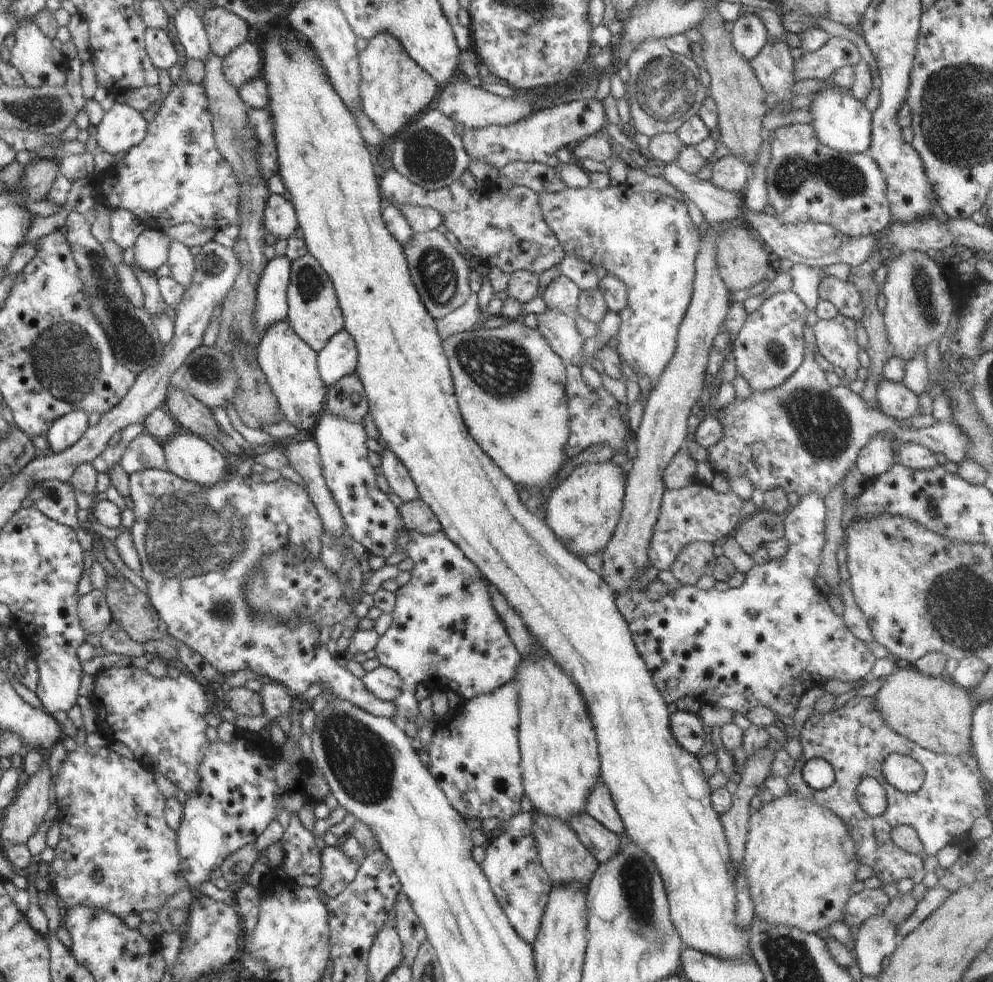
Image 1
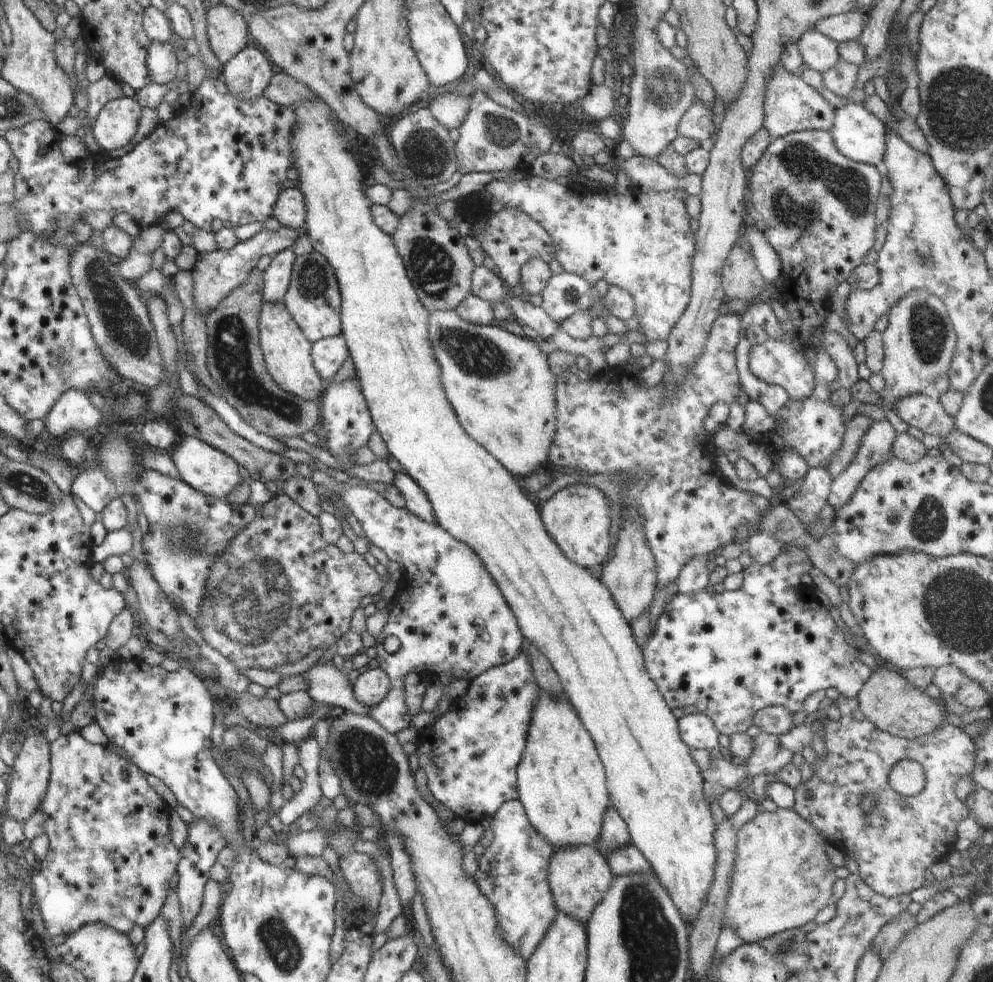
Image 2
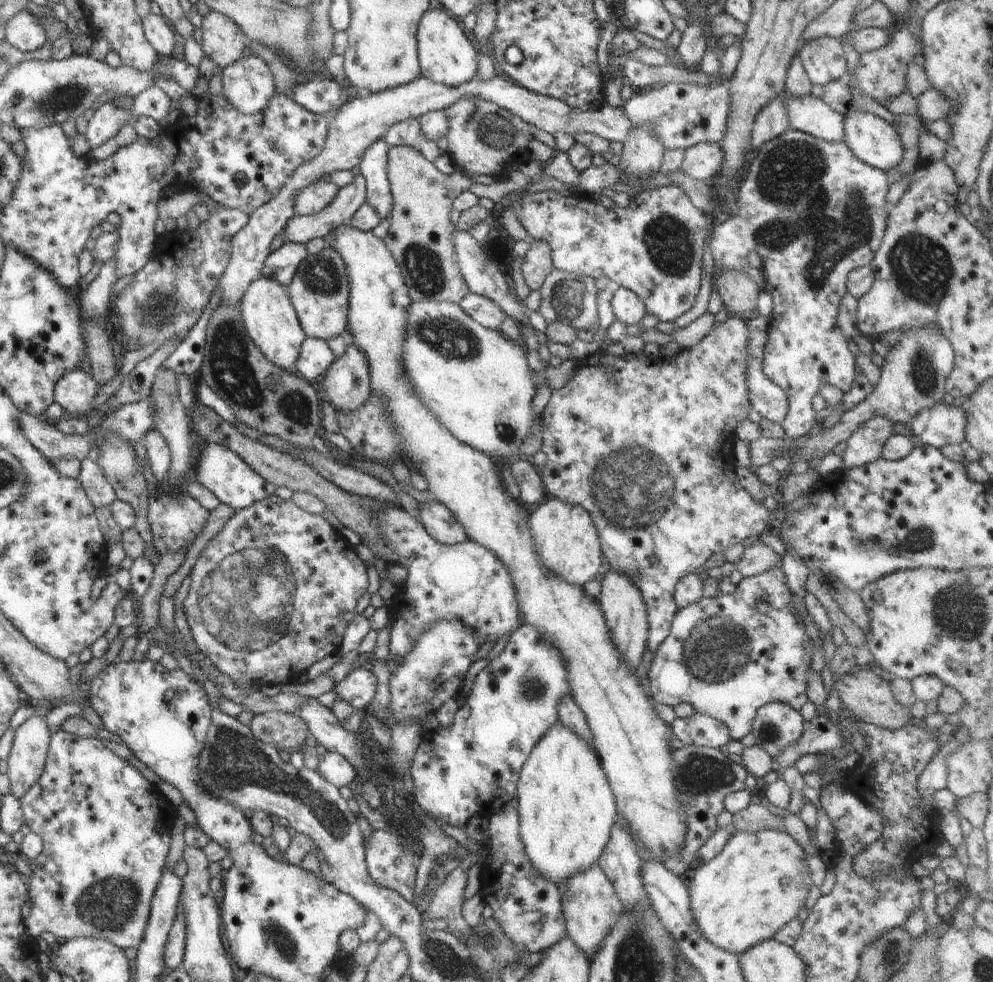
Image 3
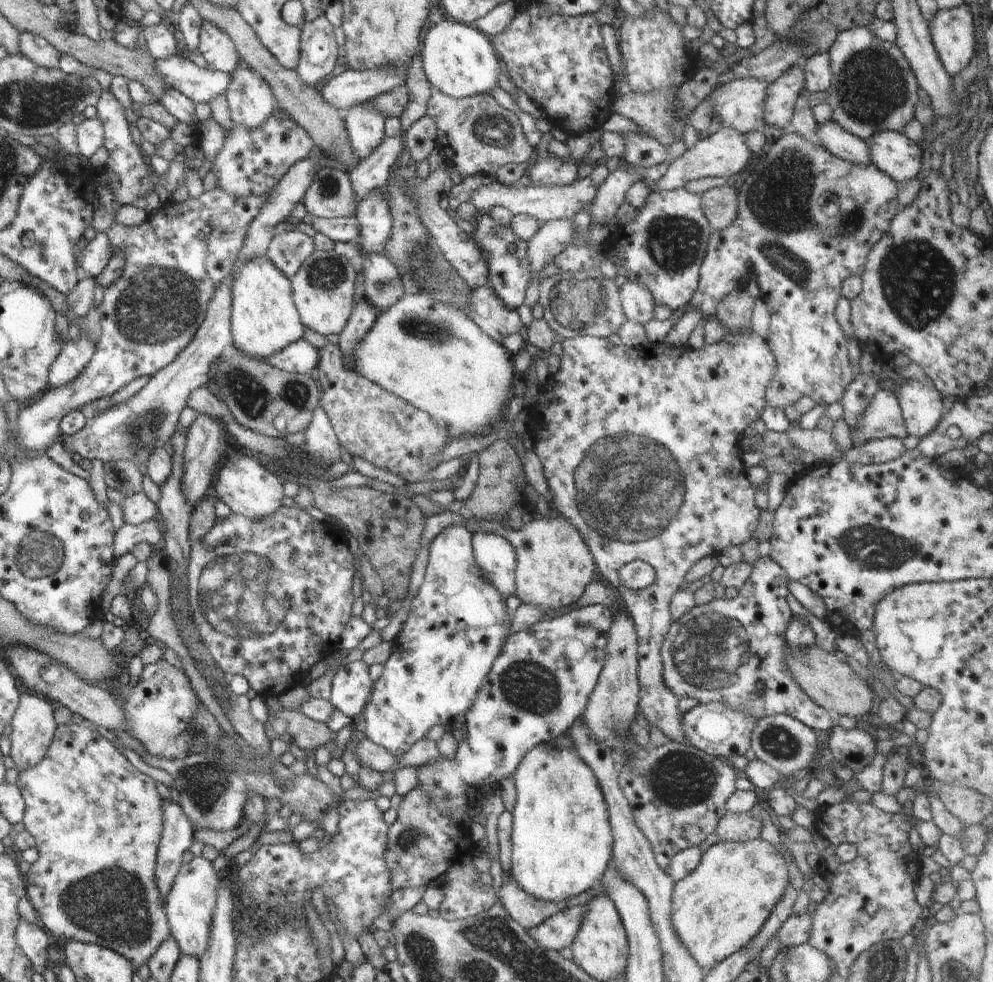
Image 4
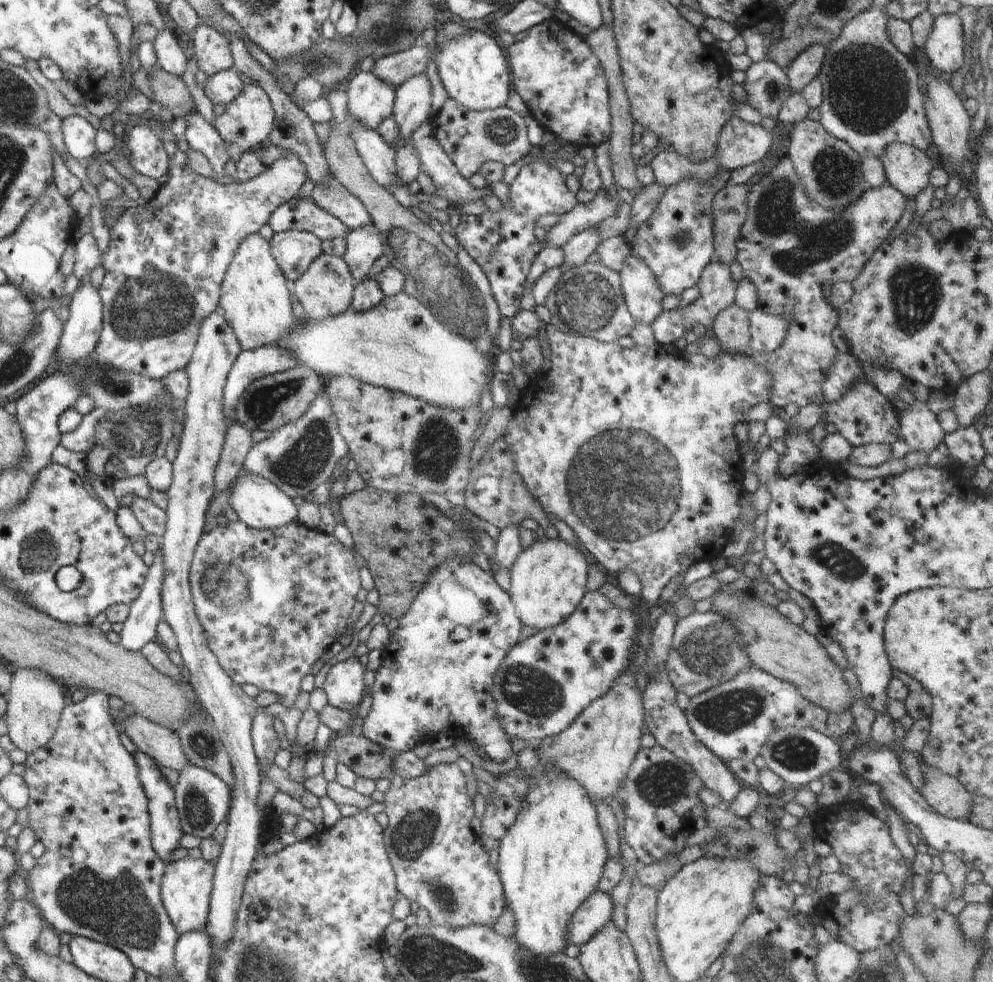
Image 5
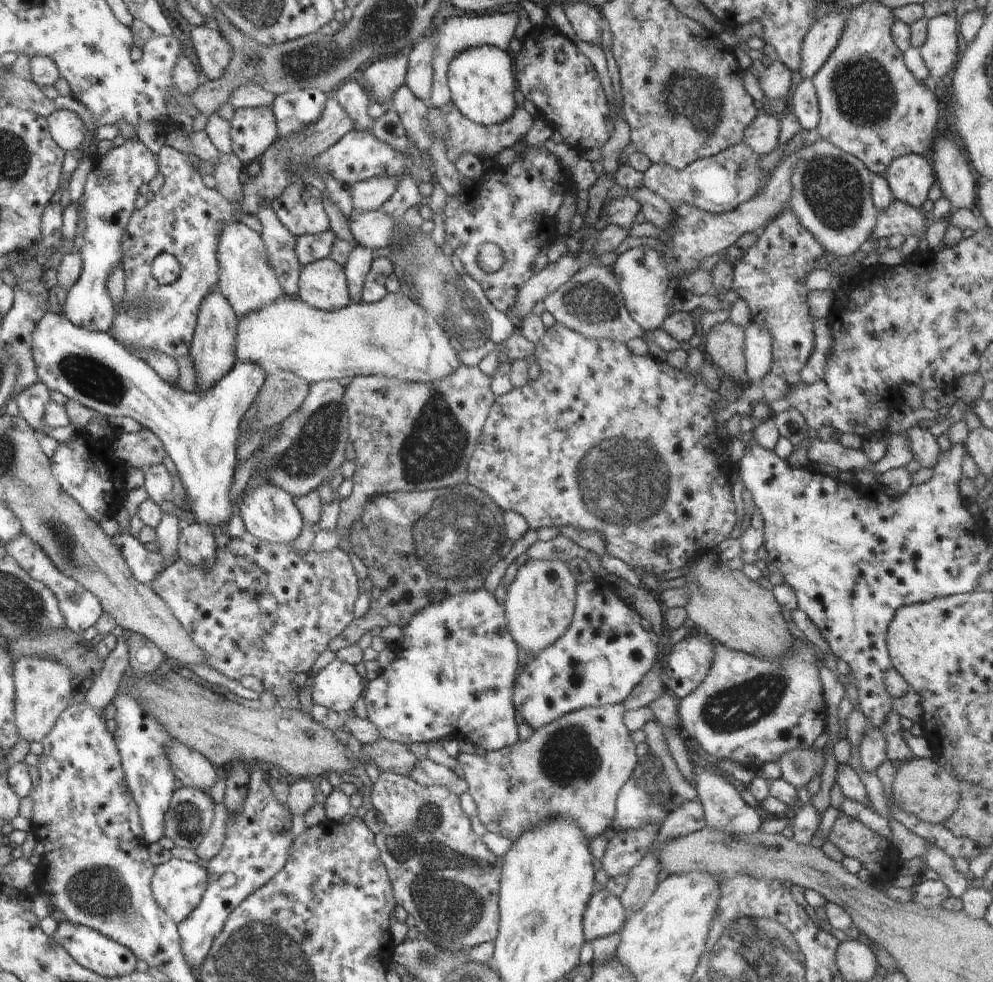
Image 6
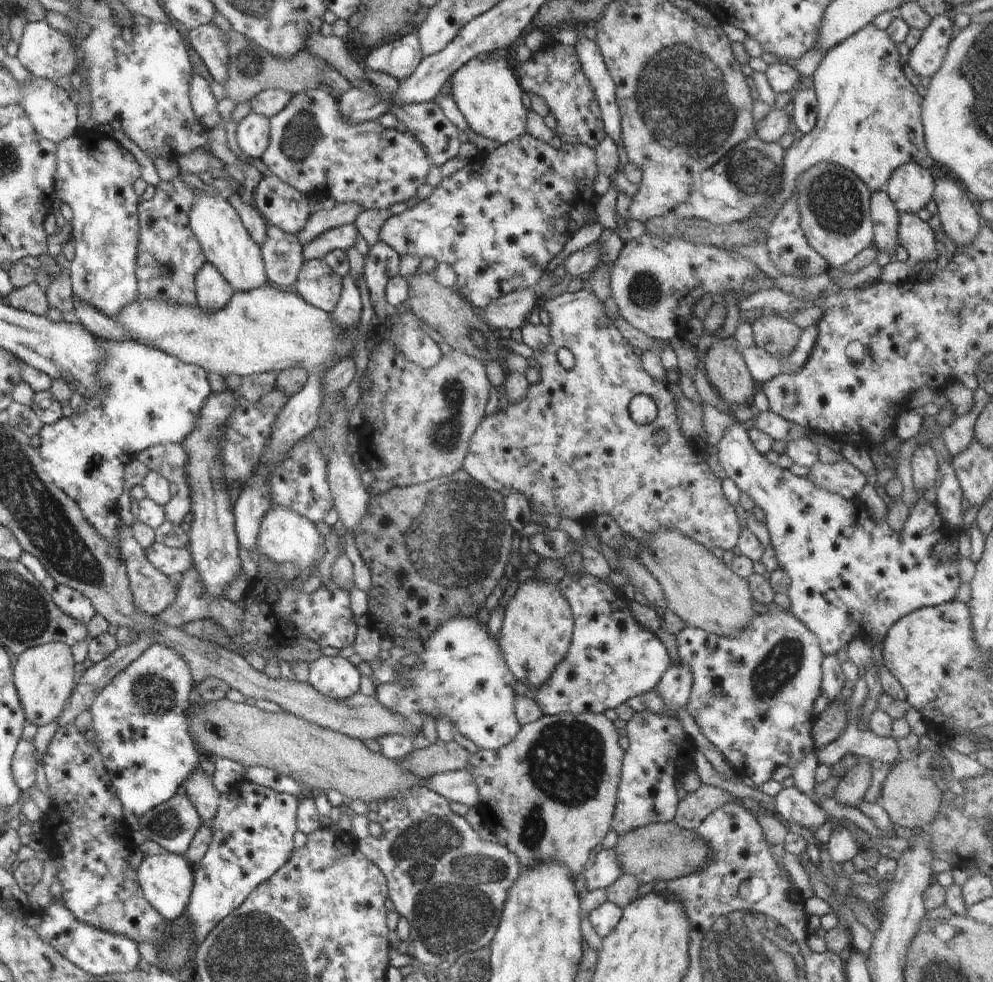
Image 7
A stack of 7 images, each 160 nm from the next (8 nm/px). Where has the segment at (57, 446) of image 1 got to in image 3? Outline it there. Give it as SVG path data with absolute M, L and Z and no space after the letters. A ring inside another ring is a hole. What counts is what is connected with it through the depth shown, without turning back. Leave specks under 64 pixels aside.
M82 368L66 370L66 374L62 374L54 386L53 402L62 406L64 415L88 418L95 411L94 400L99 389L96 380Z

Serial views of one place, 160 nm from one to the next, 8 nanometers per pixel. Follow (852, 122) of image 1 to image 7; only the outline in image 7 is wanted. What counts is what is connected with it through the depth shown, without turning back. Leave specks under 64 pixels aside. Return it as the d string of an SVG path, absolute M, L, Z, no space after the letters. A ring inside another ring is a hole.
M908 162L892 172L884 188L899 214L917 214L933 198L935 173Z

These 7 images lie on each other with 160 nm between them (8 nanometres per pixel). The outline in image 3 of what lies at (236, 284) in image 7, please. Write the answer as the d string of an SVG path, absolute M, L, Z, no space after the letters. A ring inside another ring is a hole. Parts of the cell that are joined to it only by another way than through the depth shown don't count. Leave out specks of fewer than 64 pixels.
M258 276L244 292L241 300L239 302L240 322L244 326L248 338L256 344L258 350L270 362L274 362L282 370L305 380L302 374L298 372L296 362L300 356L300 346L306 340L307 335L298 321L292 302L290 302L288 288L272 278Z

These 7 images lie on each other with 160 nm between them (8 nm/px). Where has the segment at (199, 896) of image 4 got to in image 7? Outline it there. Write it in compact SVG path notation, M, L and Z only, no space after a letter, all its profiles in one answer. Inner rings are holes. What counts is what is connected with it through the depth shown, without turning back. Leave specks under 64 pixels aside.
M159 854L156 856L144 856L140 866L136 870L138 886L142 890L144 899L164 918L164 921L176 920L184 914L193 893L195 876L192 876L192 868L184 856L176 854Z

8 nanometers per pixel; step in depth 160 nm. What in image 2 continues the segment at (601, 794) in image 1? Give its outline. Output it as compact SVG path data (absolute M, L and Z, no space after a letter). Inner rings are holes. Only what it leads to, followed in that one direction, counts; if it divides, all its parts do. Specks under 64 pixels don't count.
M608 807L603 814L601 838L596 843L597 849L604 854L609 853L612 849L622 849L623 846L630 843L627 824L614 807Z

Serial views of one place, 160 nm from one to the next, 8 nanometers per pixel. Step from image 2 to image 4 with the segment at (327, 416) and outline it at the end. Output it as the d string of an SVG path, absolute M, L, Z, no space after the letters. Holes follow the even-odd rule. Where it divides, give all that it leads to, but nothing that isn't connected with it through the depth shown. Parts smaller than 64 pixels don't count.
M363 298L362 302L353 308L344 330L334 338L341 352L341 362L350 371L356 372L353 351L357 343L369 333L376 319L374 307Z

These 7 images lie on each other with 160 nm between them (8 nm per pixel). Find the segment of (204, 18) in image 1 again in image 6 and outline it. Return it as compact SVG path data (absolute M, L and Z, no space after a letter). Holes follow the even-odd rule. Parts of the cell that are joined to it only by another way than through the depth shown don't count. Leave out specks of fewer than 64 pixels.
M206 24L195 26L190 36L200 68L209 80L219 80L232 59L228 40L216 28Z

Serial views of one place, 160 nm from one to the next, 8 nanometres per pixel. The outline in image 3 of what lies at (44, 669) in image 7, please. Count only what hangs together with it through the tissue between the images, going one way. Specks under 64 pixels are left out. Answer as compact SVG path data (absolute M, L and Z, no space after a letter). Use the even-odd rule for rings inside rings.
M32 715L18 726L7 760L11 784L9 794L18 801L40 780L51 738L46 716Z

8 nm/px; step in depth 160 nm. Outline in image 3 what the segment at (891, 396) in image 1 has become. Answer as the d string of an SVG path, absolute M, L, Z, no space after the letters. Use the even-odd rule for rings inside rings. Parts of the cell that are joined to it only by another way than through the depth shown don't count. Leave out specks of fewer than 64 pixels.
M942 402L932 410L916 414L908 425L925 446L942 450L944 446L960 445L966 440L968 418L963 407L957 408Z

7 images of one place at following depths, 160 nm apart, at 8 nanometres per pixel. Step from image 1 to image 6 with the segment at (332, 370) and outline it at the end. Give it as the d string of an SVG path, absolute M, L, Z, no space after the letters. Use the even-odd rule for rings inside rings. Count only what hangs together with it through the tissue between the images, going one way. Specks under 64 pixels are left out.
M47 313L36 322L29 339L34 367L39 381L50 390L83 404L103 417L130 417L146 429L154 432L164 444L186 491L190 513L194 515L195 524L210 526L228 526L230 516L237 512L232 506L232 480L238 458L236 447L240 442L240 428L248 408L255 403L261 393L266 374L256 368L256 364L235 364L232 371L220 378L215 386L206 392L188 393L164 382L147 362L135 357L126 350L109 332L86 330L74 326L63 314Z

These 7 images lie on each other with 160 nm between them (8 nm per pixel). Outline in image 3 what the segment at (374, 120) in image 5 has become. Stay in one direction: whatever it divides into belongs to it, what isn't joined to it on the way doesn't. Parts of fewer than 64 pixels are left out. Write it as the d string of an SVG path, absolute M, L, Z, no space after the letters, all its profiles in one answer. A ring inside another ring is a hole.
M384 138L374 140L360 158L360 170L366 184L366 202L374 208L383 222L393 210L393 196L387 178L387 153L389 147Z

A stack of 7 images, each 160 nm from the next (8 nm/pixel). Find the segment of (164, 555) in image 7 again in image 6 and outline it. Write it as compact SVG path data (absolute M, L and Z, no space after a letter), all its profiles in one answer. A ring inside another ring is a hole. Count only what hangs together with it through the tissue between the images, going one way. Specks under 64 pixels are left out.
M131 534L114 535L112 541L114 546L118 546L134 578L142 584L148 585L156 574L164 570L164 566L168 566L168 560L160 552L146 549L144 544Z

